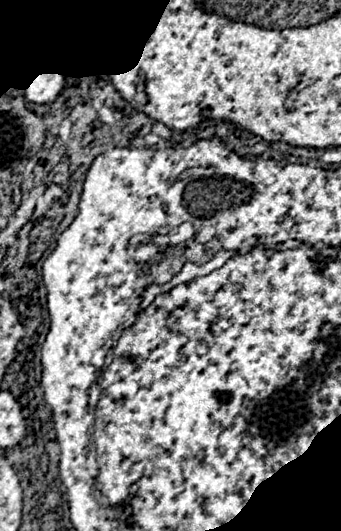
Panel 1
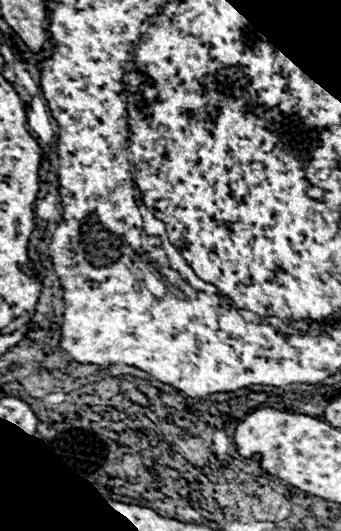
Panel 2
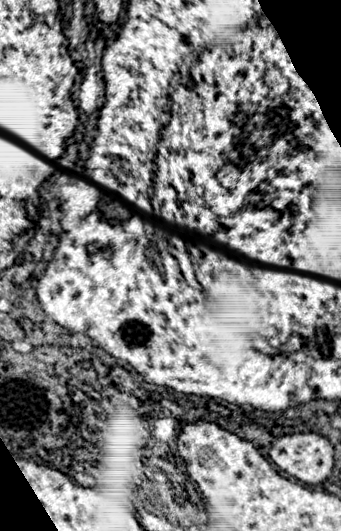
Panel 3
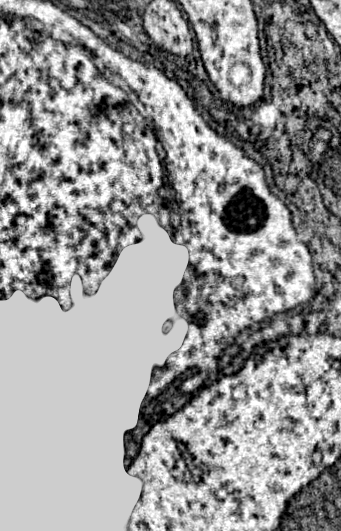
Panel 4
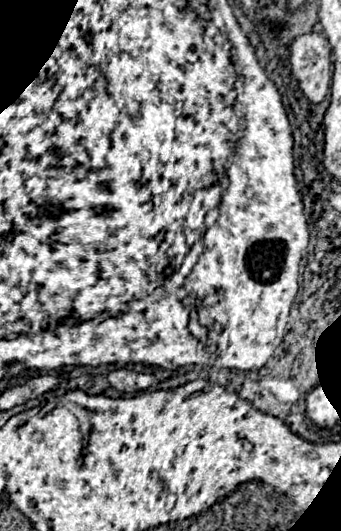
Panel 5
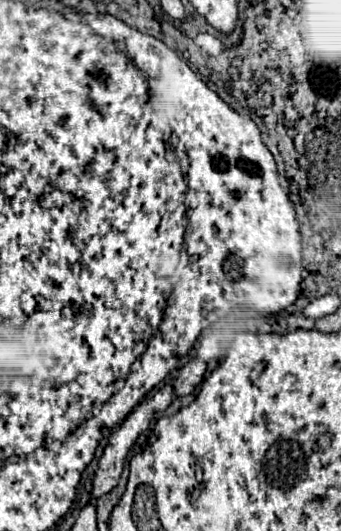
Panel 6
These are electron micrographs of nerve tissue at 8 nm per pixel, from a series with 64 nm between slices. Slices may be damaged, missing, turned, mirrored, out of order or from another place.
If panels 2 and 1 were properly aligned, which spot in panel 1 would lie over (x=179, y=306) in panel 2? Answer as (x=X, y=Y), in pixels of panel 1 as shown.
(x=126, y=264)

